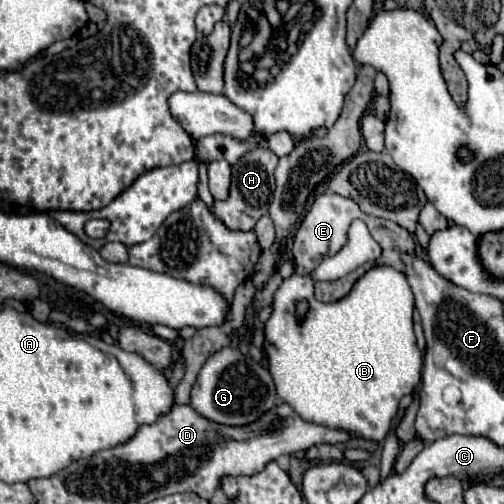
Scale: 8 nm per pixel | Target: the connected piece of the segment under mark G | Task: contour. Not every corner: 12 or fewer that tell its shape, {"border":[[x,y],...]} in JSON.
{"border":[[225,347],[191,389],[205,419],[243,427],[275,407],[271,373]]}

